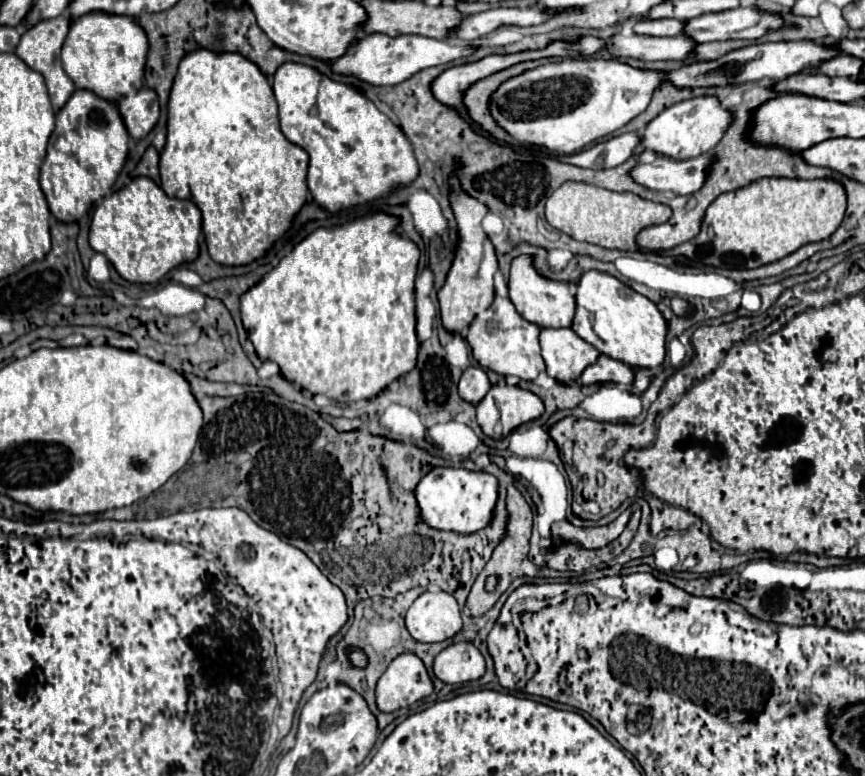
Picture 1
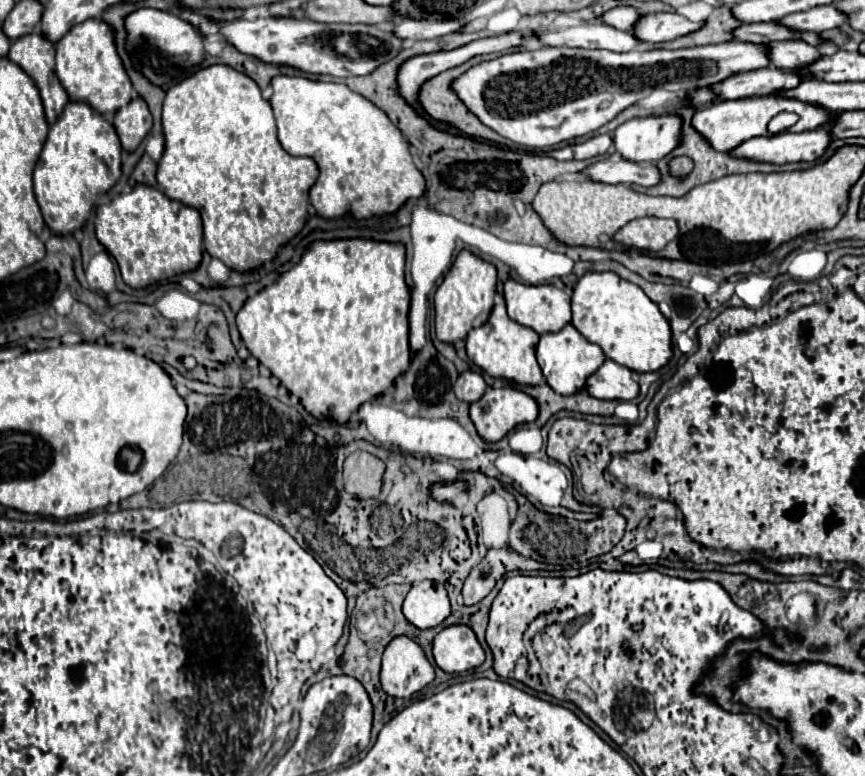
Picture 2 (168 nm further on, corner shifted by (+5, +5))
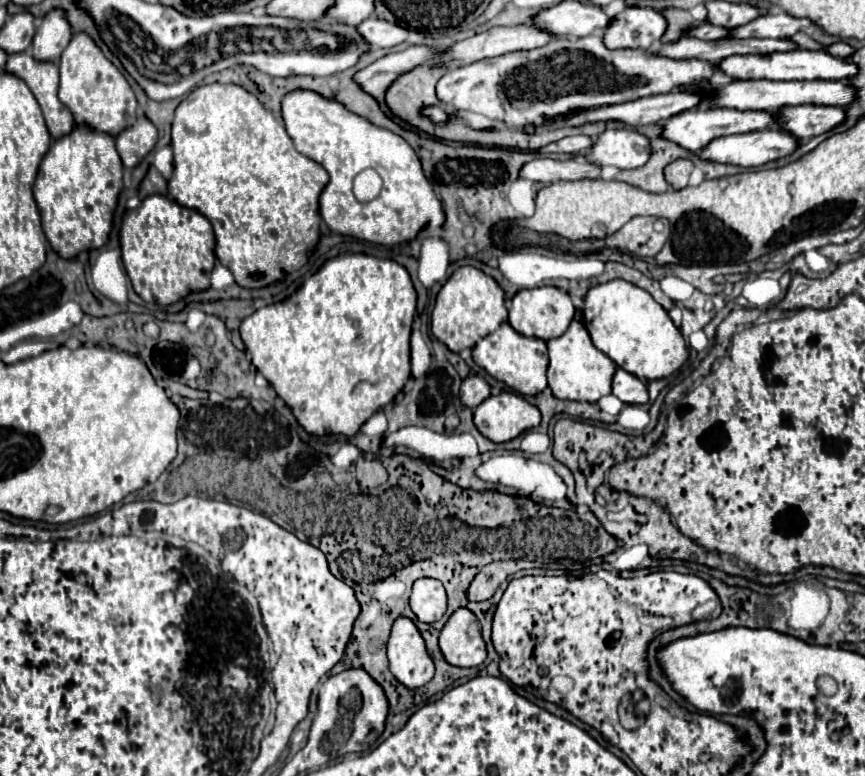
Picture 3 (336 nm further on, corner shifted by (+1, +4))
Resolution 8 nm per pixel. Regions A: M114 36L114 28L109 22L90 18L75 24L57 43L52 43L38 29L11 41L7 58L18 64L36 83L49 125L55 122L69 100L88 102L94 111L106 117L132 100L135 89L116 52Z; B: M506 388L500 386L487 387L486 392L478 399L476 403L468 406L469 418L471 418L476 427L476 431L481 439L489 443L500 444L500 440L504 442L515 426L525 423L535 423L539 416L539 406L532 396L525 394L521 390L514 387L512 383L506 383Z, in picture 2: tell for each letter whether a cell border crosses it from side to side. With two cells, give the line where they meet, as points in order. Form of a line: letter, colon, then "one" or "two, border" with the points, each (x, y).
A: two, border (55, 43), (54, 71), (69, 99)
B: one

